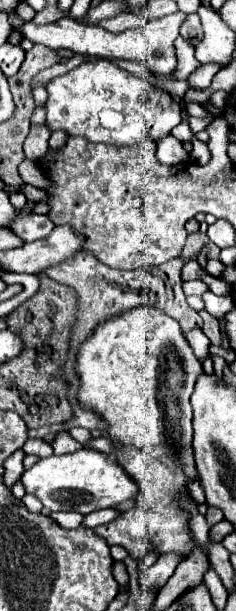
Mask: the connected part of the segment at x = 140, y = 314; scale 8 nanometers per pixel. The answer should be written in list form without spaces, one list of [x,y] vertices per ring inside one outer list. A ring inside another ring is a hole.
[[[145,304],[129,312],[109,316],[101,324],[97,324],[91,336],[87,336],[79,344],[75,372],[81,382],[77,394],[79,404],[107,422],[105,434],[115,446],[113,458],[139,486],[135,508],[131,512],[121,512],[115,520],[93,528],[93,532],[103,538],[107,546],[123,546],[127,554],[135,560],[143,560],[149,552],[157,552],[159,556],[175,552],[181,558],[187,558],[195,548],[195,540],[189,528],[191,514],[179,506],[179,500],[183,496],[189,496],[187,482],[199,480],[191,446],[193,412],[189,396],[203,368],[197,356],[193,354],[189,342],[185,340],[179,322],[167,316],[165,312]]]

